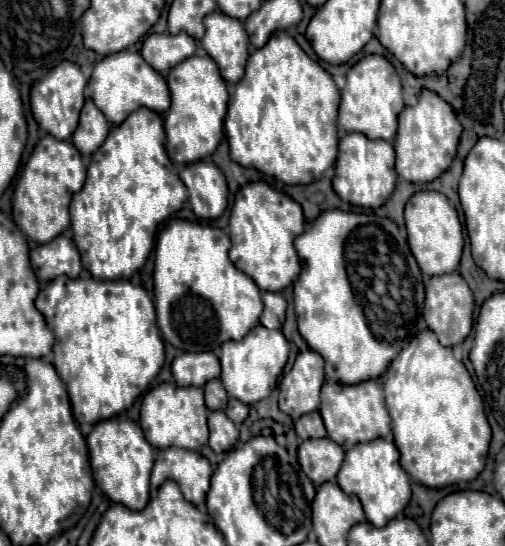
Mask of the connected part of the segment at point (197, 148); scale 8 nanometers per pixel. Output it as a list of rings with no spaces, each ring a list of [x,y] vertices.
[[[191,56],[177,64],[167,76],[171,108],[165,116],[165,150],[177,164],[199,162],[215,152],[223,138],[223,118],[227,114],[227,84],[221,80],[217,64],[209,56]]]

